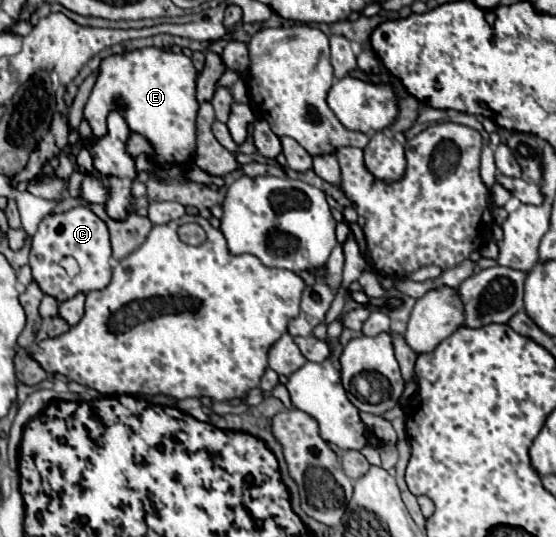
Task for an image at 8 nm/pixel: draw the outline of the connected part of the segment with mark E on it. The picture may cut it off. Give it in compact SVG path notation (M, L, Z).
M141 48L109 56L101 62L97 82L85 104L85 120L93 134L103 138L107 134L107 116L119 110L127 120L131 132L141 134L153 148L153 160L157 166L175 164L187 170L195 162L197 150L197 110L195 98L197 70L191 58L183 54L165 52L159 48Z

